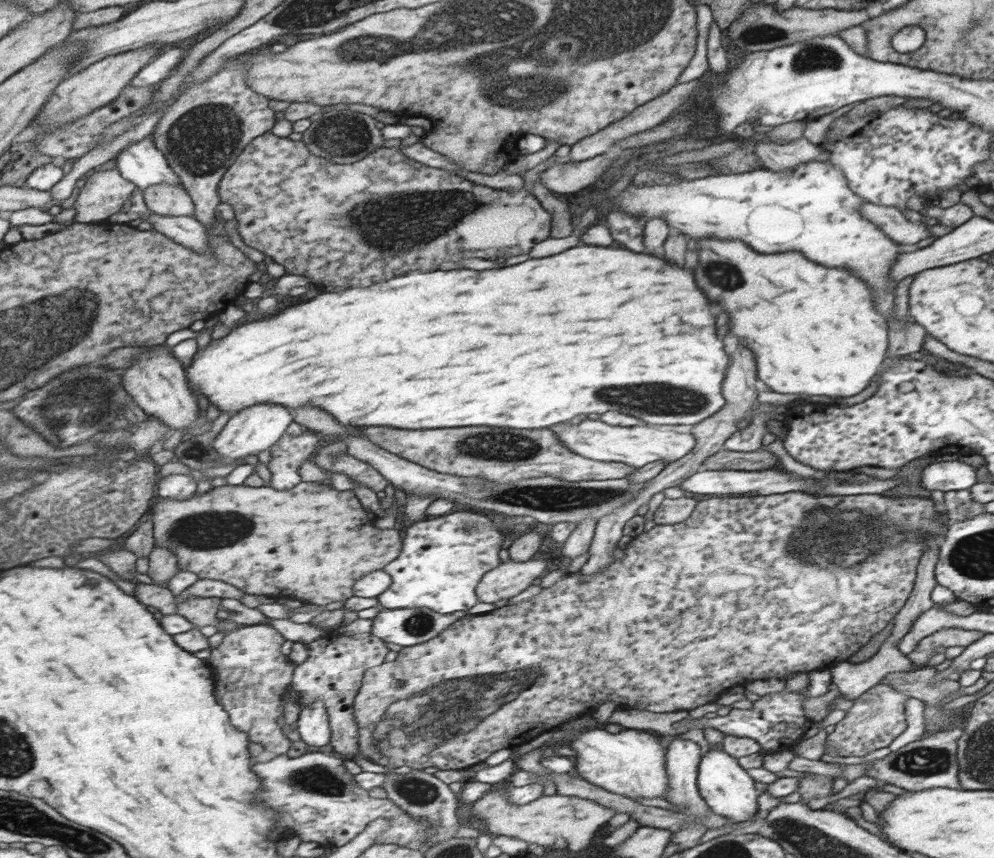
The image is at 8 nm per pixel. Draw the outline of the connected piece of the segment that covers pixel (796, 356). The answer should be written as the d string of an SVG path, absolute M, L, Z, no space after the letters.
M688 238L688 242L694 240L698 243L698 264L694 268L698 268L698 280L702 280L702 288L706 288L706 292L710 292L710 296L714 296L714 302L722 306L722 310L728 314L730 322L730 334L734 334L736 338L740 338L740 342L750 348L756 356L757 378L760 386L772 392L780 394L796 394L801 398L828 398L828 396L848 396L852 397L858 392L862 392L868 382L872 380L872 376L876 376L882 368L882 362L886 358L888 348L888 326L886 326L885 316L878 310L877 304L874 304L875 294L869 284L864 284L865 280L859 276L854 276L852 272L846 272L846 268L826 268L820 264L814 264L810 260L806 260L806 256L802 256L800 252L786 252L786 254L760 254L754 252L750 246L746 246L740 240L718 240L718 238L710 238L710 240L700 240Z

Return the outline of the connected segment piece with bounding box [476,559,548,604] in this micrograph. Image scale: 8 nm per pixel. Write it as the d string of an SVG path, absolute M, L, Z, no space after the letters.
M543 559L524 562L504 562L493 568L481 579L476 588L479 601L492 604L505 598L512 598L532 585L532 581L546 570L548 564Z

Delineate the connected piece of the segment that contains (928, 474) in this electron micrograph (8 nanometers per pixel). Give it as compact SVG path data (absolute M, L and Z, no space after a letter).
M959 460L932 463L924 468L921 478L926 490L942 490L944 493L969 489L976 482L976 471Z

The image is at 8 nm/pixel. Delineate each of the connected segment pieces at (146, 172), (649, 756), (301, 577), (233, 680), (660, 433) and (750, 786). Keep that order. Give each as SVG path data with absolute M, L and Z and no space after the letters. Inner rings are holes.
M150 137L125 148L117 158L117 168L142 190L162 183L183 185L164 151Z
M596 726L576 732L568 744L576 751L574 773L582 779L631 799L666 798L670 777L664 758L667 754L657 734L625 728L612 734L604 726Z
M304 482L294 492L280 492L272 488L272 484L262 488L242 484L216 487L188 500L161 497L149 517L156 525L157 546L173 550L179 556L180 569L195 572L200 579L229 582L248 594L297 597L304 602L312 600L317 605L332 602L344 604L353 596L353 586L357 580L388 566L401 554L404 546L399 526L389 530L376 528L376 516L368 516L352 492L340 492L316 482ZM240 512L246 518L246 524L248 520L252 522L252 530L250 526L242 528Z
M266 623L248 625L234 630L224 638L223 643L212 648L212 656L208 659L210 666L213 666L216 673L216 689L218 699L226 708L230 708L234 724L244 732L248 732L251 741L262 744L270 752L279 755L286 755L293 748L293 742L284 734L284 728L280 726L280 718L285 716L287 699L285 697L288 688L293 686L293 680L297 672L297 666L290 661L288 655L282 652L286 644L284 634Z
M592 417L580 424L564 424L562 432L558 432L558 438L567 448L580 456L599 462L626 464L635 470L647 467L651 463L679 463L686 456L693 454L697 444L697 439L691 432L678 434L665 426L618 427L604 424L602 420Z
M711 746L711 749L701 757L697 770L697 787L702 798L709 806L709 810L729 818L731 822L744 822L750 820L758 810L758 796L760 792L754 786L754 780L748 776L748 772L737 761L736 757L728 754L719 746Z

